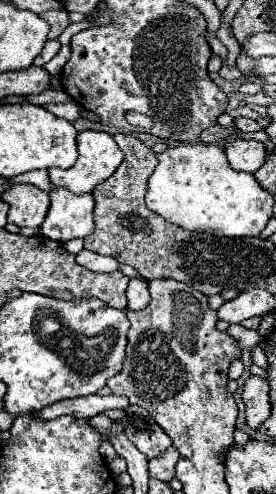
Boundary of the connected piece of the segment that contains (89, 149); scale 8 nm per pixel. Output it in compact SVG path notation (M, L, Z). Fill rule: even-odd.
M81 131L77 135L77 149L79 149L79 159L71 169L49 169L49 177L51 177L53 185L65 187L77 195L91 193L93 187L97 187L105 179L109 179L123 161L123 153L117 147L117 143L113 141L113 137L109 133L103 133L103 131Z

